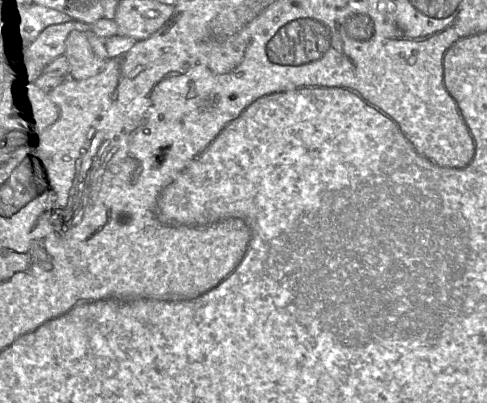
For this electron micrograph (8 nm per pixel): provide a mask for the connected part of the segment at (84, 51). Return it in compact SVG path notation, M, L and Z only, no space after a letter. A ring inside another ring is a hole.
M72 31L66 39L64 55L70 64L69 77L85 79L100 73L107 59L98 56L88 40L88 31Z

